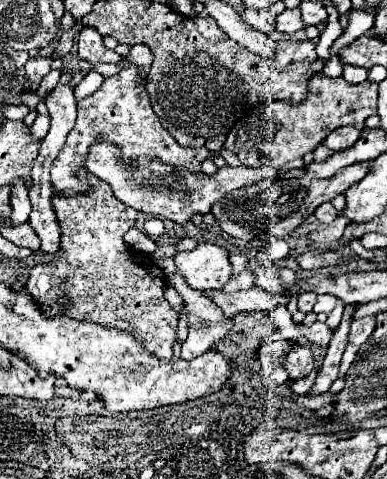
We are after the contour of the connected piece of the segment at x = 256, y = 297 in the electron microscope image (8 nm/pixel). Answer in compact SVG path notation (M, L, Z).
M258 286L244 290L244 292L234 292L234 294L228 294L224 290L208 290L204 294L208 294L208 298L214 300L214 304L224 312L226 318L234 318L236 314L244 314L244 312L272 310L278 304L286 302L284 296L266 292Z

